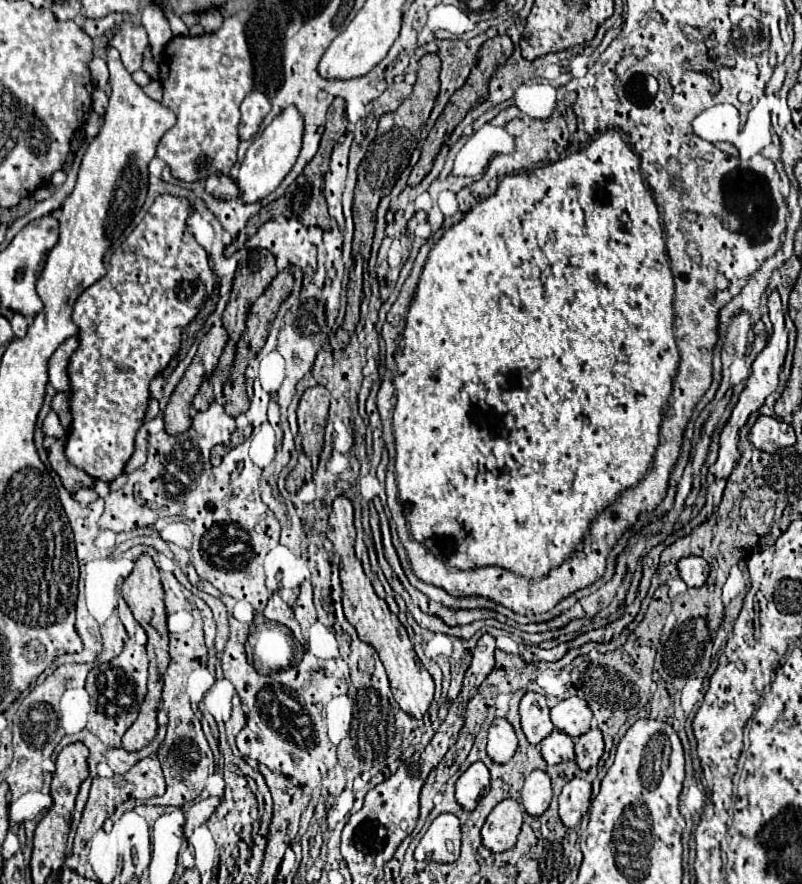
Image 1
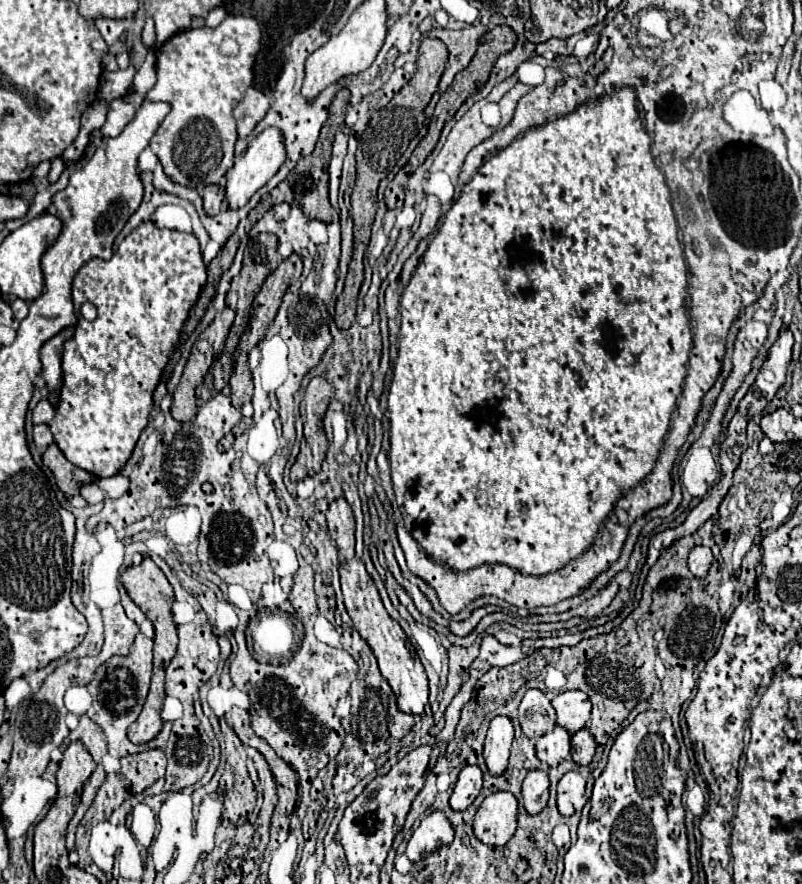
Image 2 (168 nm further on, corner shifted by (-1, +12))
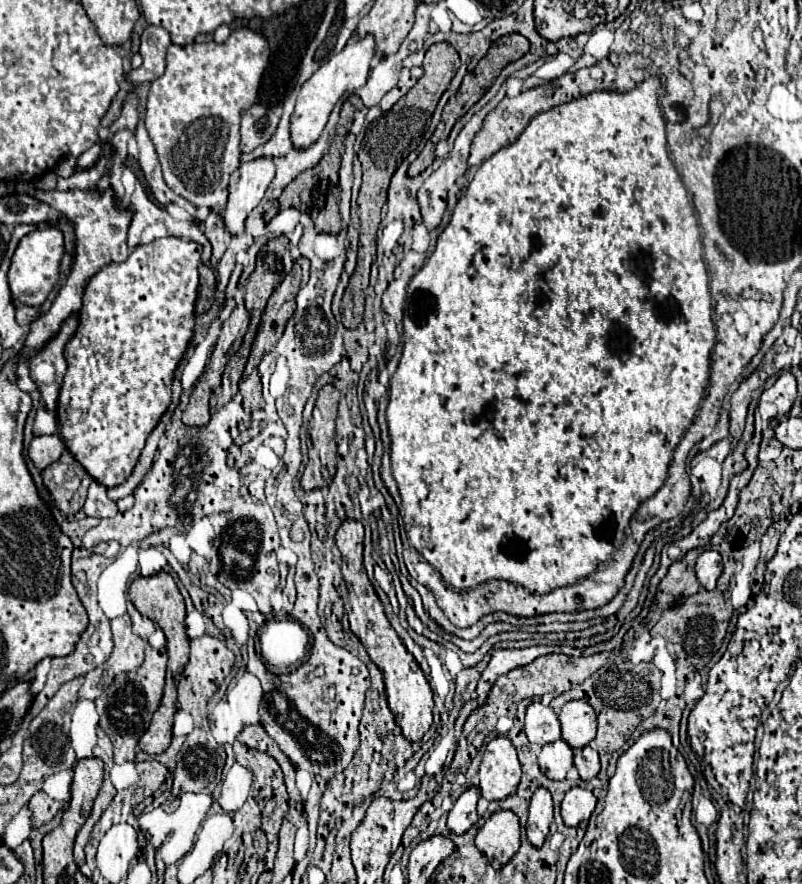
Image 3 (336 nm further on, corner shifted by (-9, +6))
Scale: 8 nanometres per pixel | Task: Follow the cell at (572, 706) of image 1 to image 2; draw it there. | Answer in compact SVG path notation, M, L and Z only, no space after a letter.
M564 691L552 699L552 707L556 709L558 723L568 731L576 733L590 719L592 703L584 691Z

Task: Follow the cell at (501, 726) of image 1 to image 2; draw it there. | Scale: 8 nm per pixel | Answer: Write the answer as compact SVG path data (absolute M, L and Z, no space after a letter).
M496 715L488 725L486 743L484 743L484 759L492 775L500 775L506 769L512 739L514 739L512 721L504 715Z

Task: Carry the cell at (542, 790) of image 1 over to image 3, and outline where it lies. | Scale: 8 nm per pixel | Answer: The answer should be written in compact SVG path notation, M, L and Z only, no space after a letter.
M540 787L540 791L536 791L536 795L532 795L530 817L526 823L526 835L534 847L544 845L550 823L552 823L552 797L550 797L548 789Z

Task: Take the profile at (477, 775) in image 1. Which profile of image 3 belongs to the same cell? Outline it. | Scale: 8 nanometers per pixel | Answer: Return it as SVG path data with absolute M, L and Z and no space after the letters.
M470 787L460 795L460 799L454 803L452 811L448 813L448 829L454 835L466 833L474 823L476 823L476 803L480 799L480 789Z

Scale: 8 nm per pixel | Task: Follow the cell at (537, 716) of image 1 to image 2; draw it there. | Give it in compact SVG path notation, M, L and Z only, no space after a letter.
M528 689L520 703L520 725L522 733L530 739L538 739L550 733L556 725L556 713L550 699L540 689Z

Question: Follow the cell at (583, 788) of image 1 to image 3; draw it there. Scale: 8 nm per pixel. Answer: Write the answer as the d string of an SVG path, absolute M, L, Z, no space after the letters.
M572 787L564 799L562 799L562 819L568 827L576 827L582 821L588 821L592 811L596 807L596 797L592 795L592 791L588 789L580 789L580 787Z

